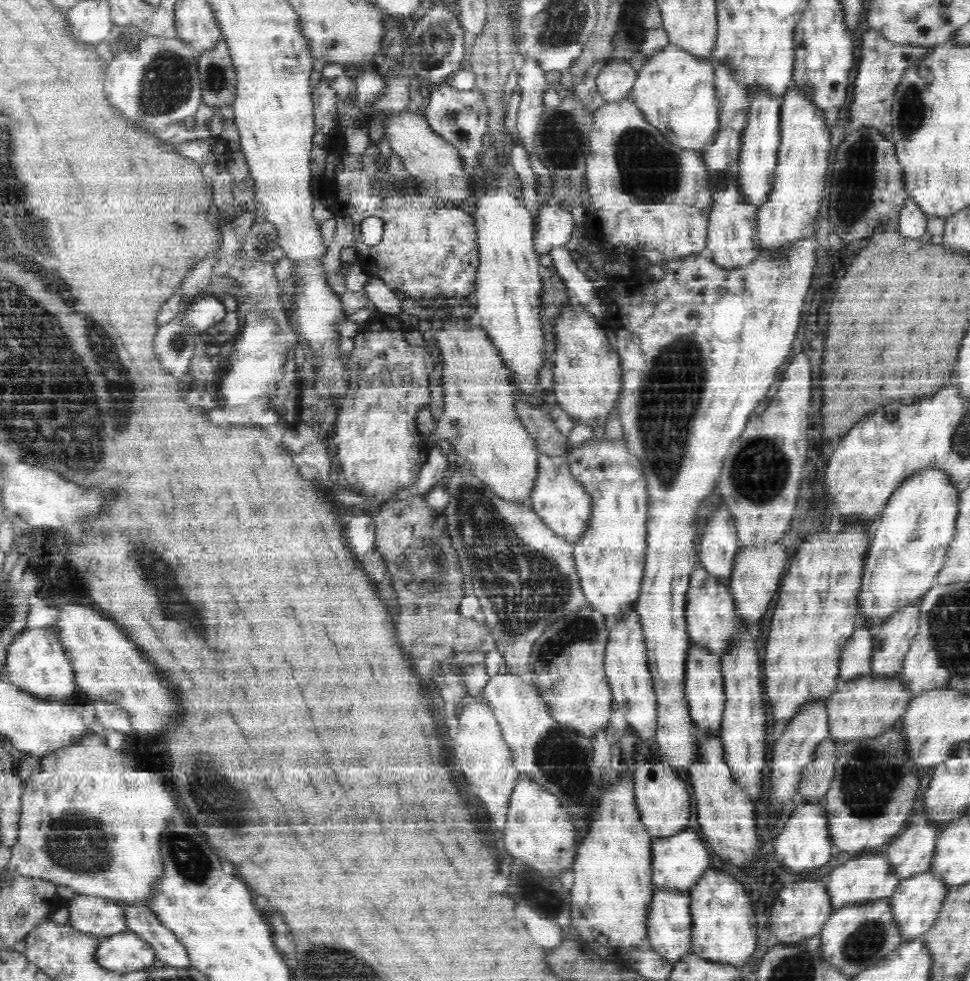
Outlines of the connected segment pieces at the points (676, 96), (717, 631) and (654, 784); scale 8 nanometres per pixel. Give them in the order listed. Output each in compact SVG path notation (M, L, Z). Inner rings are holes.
M669 44L663 51L649 57L646 64L637 72L630 96L646 120L656 127L668 142L699 154L713 146L720 128L720 99L715 89L712 65L711 60L698 59Z
M700 565L696 566L690 579L686 618L692 646L700 647L719 658L739 647L744 628L729 585Z
M640 764L633 773L632 790L634 794L634 805L638 809L640 820L647 828L649 836L653 839L664 839L672 837L689 829L690 787L686 777L675 770L666 768L662 764Z

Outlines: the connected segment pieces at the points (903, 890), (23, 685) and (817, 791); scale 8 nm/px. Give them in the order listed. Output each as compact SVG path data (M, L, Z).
M932 868L900 879L898 886L896 886L895 891L890 897L895 921L899 924L904 939L923 936L930 926L932 926L932 923L943 908L948 893L948 884L945 883L943 878L937 876Z
M55 624L50 626L40 626L40 628L24 629L8 648L8 658L6 669L9 672L11 683L20 690L32 693L46 699L56 699L65 701L71 699L72 694L78 690L77 678L74 667L72 666L71 656L69 656L67 644L61 640L61 630Z
M831 734L816 744L812 760L800 776L798 790L803 801L824 800L835 778L837 750L840 743Z

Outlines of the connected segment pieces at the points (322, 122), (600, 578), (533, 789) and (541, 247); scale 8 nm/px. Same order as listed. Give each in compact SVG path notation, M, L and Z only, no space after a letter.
M322 77L311 90L317 132L329 133L338 124L336 104L340 96L332 89L332 79Z
M593 438L591 441L575 446L568 452L572 474L593 498L593 517L589 529L575 543L575 561L580 584L584 591L588 606L602 613L608 620L623 619L630 611L635 610L640 593L642 592L644 576L646 576L647 557L647 522L648 522L648 493L646 479L642 474L640 461L628 452L626 443Z
M522 778L512 794L502 842L508 856L516 858L524 868L538 872L544 879L556 880L568 870L572 870L581 839L578 838L576 828L558 798L538 784Z
M556 198L539 208L539 219L535 234L535 249L539 255L548 253L554 246L563 246L572 240L576 223L572 219L576 212L562 209Z

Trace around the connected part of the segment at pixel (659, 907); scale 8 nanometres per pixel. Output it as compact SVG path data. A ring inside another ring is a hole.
M656 889L649 914L648 946L658 956L675 965L692 955L693 916L691 895L681 891Z

